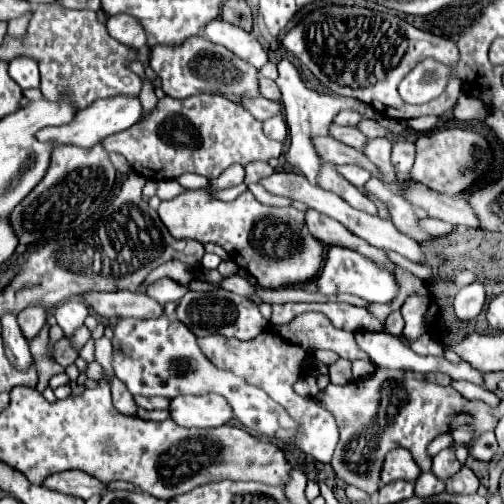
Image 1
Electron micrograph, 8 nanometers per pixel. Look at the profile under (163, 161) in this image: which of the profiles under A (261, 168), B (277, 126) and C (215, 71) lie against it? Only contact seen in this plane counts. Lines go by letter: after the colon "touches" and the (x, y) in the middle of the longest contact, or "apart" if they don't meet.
A: touches (256, 161)
B: touches (270, 137)
C: touches (206, 93)

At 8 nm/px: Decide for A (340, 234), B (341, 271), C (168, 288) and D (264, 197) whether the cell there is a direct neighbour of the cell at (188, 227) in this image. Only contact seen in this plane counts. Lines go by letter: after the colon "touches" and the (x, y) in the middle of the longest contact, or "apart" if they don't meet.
A: touches (310, 232)
B: touches (322, 263)
C: apart
D: touches (265, 203)

